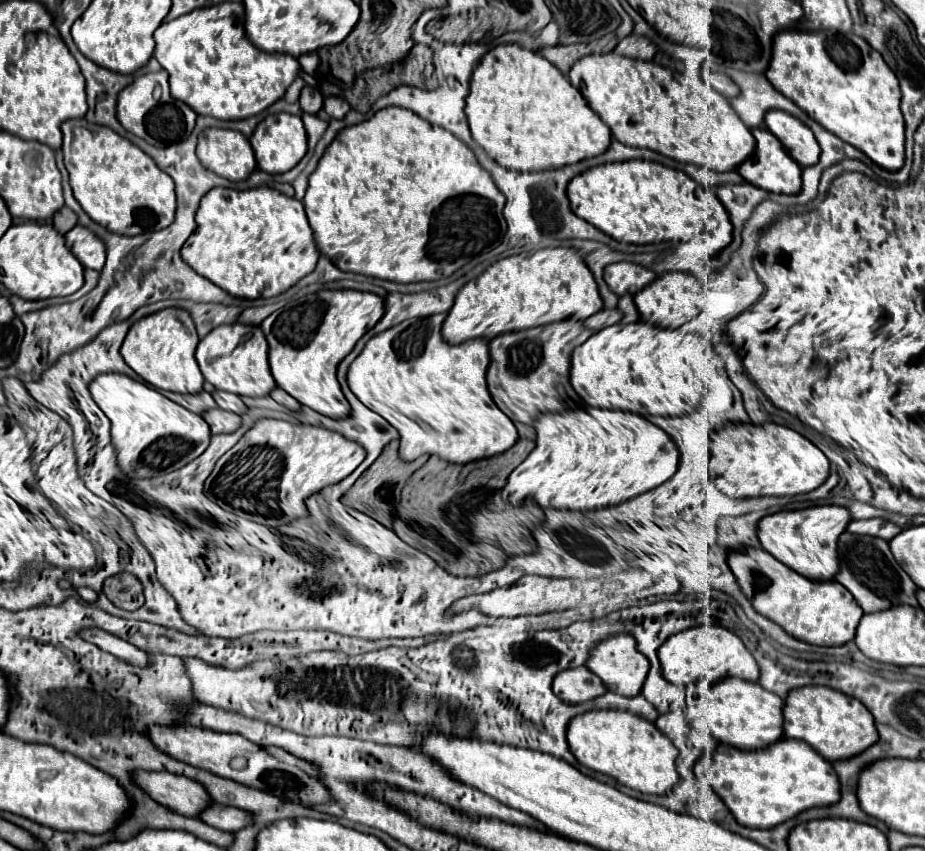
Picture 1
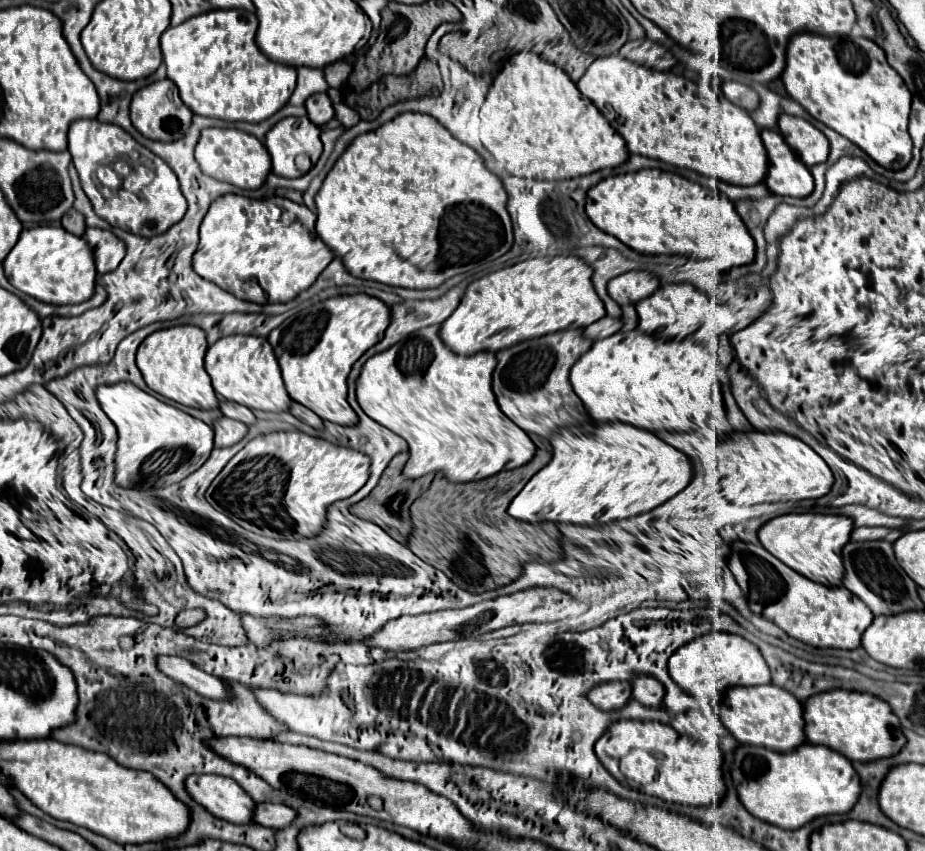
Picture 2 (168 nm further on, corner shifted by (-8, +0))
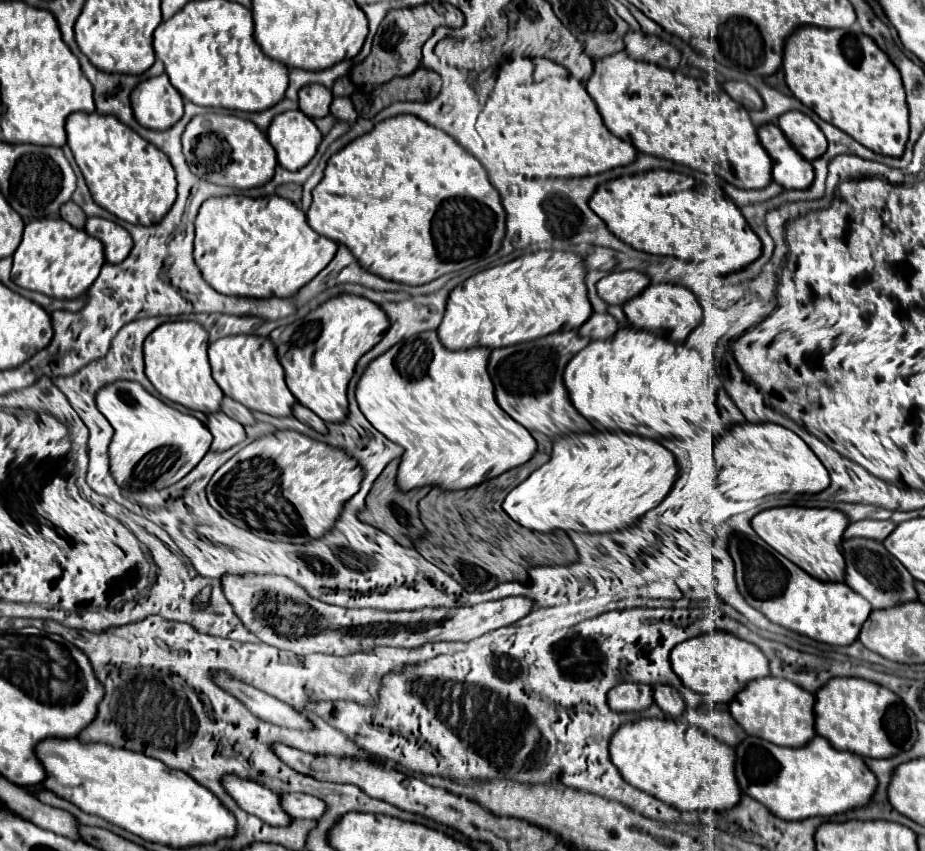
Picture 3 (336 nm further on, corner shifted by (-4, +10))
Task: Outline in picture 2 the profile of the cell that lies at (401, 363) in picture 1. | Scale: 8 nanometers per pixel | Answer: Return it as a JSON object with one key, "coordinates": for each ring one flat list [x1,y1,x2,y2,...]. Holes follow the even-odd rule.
{"coordinates":[[426,326,388,350,374,354,362,366,356,380,356,396,362,410,382,422,382,426,394,430,410,446,410,458,404,466,408,478,420,478,428,472,444,472,452,482,472,482,492,476,500,470,512,470,526,464,536,446,530,436,510,422,496,404,492,392,492,372,496,368,494,352,476,352,472,356,458,356,440,338,440,326]]}

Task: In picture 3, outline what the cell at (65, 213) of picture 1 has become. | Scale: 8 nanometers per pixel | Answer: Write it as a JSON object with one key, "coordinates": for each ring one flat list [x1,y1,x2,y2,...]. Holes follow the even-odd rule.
{"coordinates":[[66,202,66,204,60,208,60,214,62,214,62,218,64,218,68,224,72,224,74,228,84,228,84,224,86,224,86,214,84,214,84,210,82,210,78,204,74,204,74,202]]}

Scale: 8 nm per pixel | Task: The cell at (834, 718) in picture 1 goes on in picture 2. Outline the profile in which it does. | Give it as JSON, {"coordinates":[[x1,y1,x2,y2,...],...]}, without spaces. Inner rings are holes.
{"coordinates":[[830,690,814,694,804,702,804,734,812,744,826,744,828,748,844,754,848,760,868,762,878,758,888,758,902,750,906,738,900,730,898,718,892,714,890,706,866,692]]}

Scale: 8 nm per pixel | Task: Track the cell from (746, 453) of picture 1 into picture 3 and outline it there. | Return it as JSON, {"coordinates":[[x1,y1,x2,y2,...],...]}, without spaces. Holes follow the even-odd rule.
{"coordinates":[[736,424,730,430,726,430,721,436,716,437,713,445,717,478,716,483,719,492,724,496,732,496,734,500,758,500,770,494,782,494,782,492,794,492,794,494,818,494,830,486,828,470,824,464,814,456,814,452,796,436,792,430,776,424]]}

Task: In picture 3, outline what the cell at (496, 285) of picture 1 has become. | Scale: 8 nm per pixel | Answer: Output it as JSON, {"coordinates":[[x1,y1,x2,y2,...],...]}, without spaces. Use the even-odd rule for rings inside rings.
{"coordinates":[[546,250,520,256,508,264,498,264,494,268,478,272,450,292,444,320,438,328,440,342,448,350,468,350,474,346,504,348,504,346,514,346,520,342,530,342,560,330,580,328,580,324,586,322,592,314,590,302,586,300,584,276,586,276,586,268,578,254,572,254,572,252,546,254]]}

